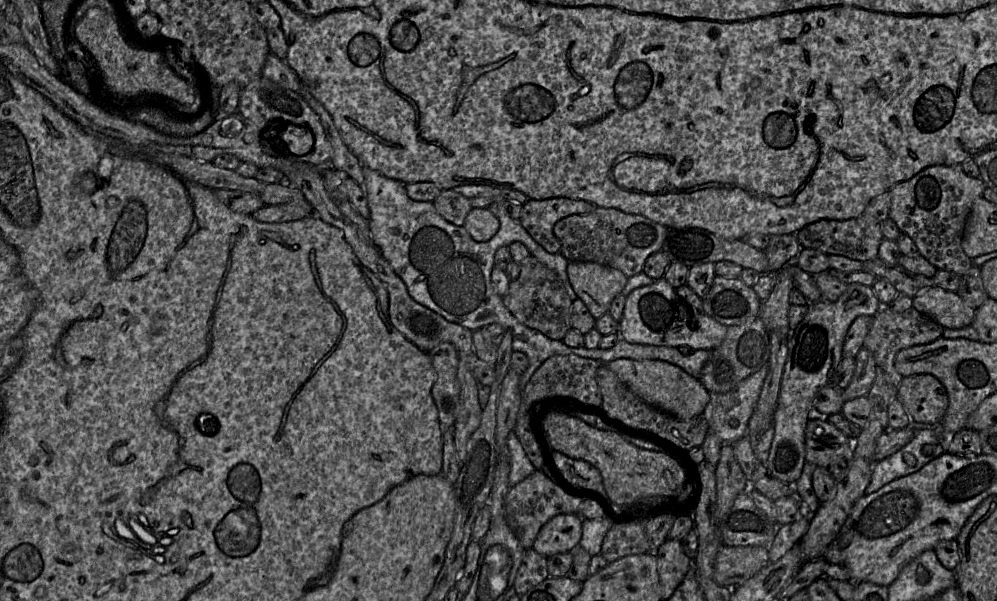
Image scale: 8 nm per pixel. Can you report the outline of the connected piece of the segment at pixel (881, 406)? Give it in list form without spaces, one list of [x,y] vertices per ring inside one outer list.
[[[882,307],[874,316],[864,339],[864,346],[872,353],[875,360],[875,380],[867,395],[871,403],[871,413],[868,424],[854,441],[851,461],[857,458],[872,460],[877,439],[889,430],[888,408],[890,403],[897,398],[898,388],[903,379],[894,365],[898,352],[912,346],[931,343],[941,338],[943,332],[944,328],[941,325],[913,307],[901,313],[894,312],[889,307]]]

